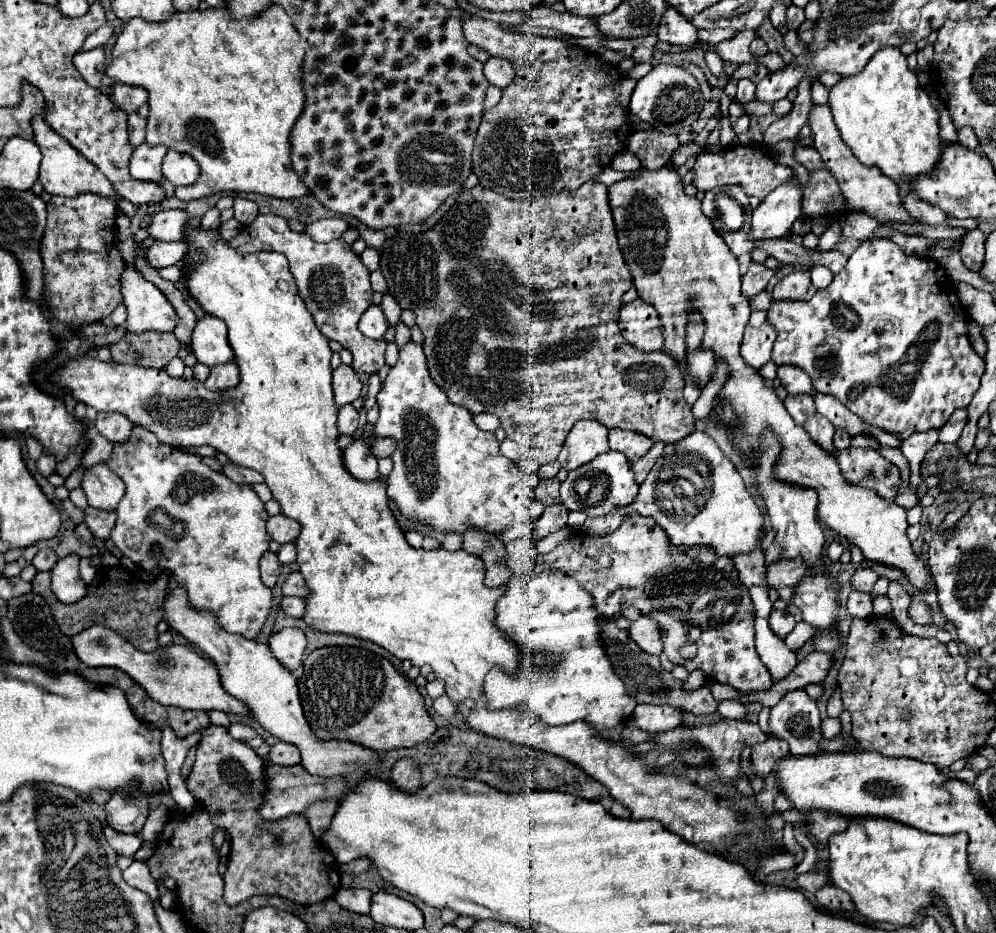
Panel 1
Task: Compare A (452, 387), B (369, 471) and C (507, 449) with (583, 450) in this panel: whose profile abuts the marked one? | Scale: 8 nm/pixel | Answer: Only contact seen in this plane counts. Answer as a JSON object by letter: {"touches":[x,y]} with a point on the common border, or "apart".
{"A":{"touches":[574,424]},"B":"apart","C":"apart"}

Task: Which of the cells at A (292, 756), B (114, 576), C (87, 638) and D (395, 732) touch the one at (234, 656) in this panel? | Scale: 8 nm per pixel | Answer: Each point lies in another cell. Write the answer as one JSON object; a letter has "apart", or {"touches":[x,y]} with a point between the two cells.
{"A":{"touches":[294,745]},"B":{"touches":[161,605]},"C":{"touches":[219,678]},"D":{"touches":[313,731]}}

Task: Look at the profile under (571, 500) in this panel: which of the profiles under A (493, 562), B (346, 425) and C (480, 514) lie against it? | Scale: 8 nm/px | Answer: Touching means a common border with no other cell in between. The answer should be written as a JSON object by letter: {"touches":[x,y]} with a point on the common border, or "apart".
{"A":"apart","B":"apart","C":"apart"}

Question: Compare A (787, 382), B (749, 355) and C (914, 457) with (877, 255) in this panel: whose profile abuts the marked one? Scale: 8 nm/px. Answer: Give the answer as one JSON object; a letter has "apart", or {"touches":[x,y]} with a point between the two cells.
{"A":{"touches":[801,370]},"B":{"touches":[775,330]},"C":{"touches":[920,431]}}

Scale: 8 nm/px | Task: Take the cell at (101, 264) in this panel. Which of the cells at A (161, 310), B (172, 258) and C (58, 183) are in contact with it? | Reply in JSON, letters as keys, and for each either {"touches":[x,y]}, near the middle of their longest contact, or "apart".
{"A":{"touches":[119,285]},"B":"apart","C":{"touches":[83,192]}}

